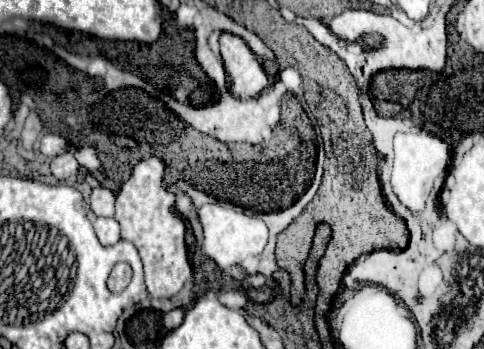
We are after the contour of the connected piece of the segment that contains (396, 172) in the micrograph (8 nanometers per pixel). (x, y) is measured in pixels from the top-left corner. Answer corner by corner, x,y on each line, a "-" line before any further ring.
424,130
402,132
400,140
394,140
394,168
392,168
394,194
414,214
422,212
431,192
436,195
442,188
448,172
448,164
450,164
450,150
444,140

